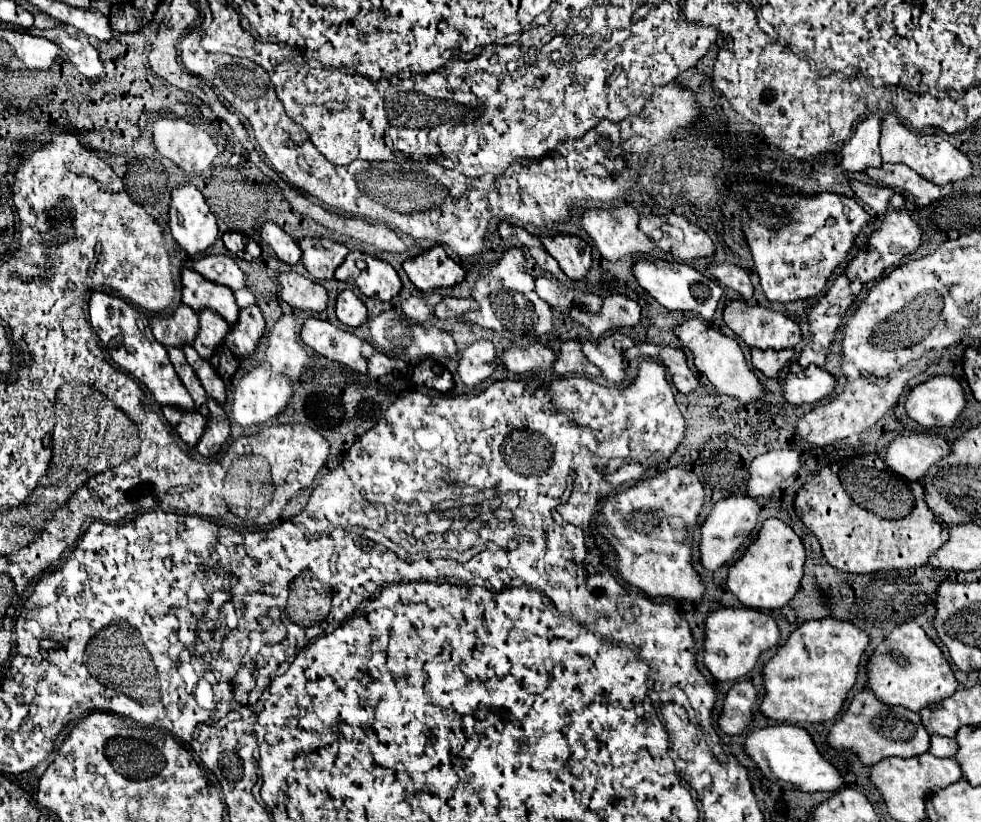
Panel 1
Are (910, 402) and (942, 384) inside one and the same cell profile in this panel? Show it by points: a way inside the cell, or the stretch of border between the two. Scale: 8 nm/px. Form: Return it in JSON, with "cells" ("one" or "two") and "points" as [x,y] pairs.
{"cells":"one","points":[[930,396]]}

